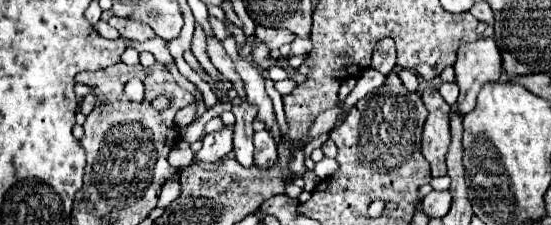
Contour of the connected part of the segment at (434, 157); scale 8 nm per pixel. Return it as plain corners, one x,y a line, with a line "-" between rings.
427,88
421,96
429,116
421,134
421,152
431,164
431,176
445,176
445,156
451,144
449,136
449,104
435,88

